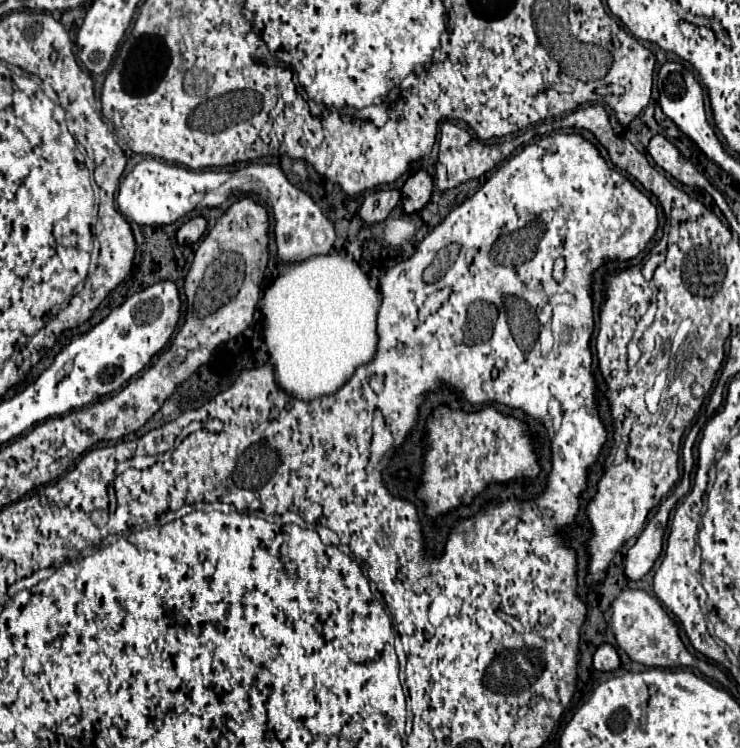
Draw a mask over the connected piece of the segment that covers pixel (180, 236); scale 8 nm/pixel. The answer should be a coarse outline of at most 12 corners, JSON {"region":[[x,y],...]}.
{"region":[[202,216],[190,218],[176,232],[182,246],[198,242],[206,232],[206,220]]}

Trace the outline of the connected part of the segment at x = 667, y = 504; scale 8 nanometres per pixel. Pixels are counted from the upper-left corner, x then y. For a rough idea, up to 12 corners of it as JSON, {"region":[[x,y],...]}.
{"region":[[678,484],[626,552],[624,574],[640,580],[662,552],[672,506],[686,494]]}

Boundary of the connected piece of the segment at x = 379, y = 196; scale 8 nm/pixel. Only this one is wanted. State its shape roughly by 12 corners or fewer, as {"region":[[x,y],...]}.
{"region":[[398,190],[366,194],[358,216],[366,224],[388,218]]}

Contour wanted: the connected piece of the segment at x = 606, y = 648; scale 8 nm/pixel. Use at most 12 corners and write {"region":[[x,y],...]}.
{"region":[[600,644],[594,668],[610,672],[620,666],[614,646]]}

